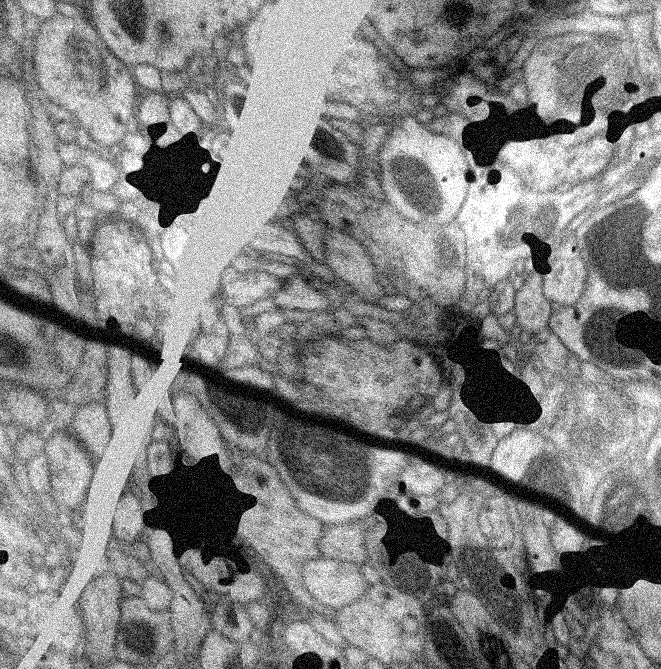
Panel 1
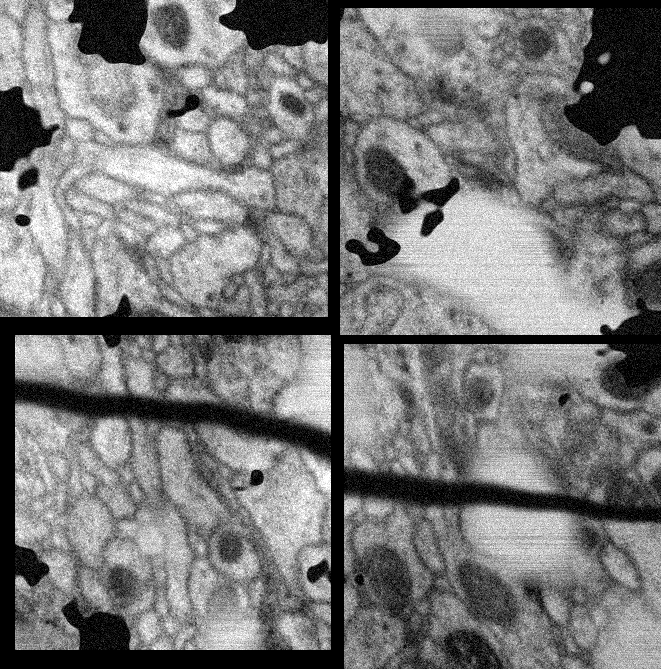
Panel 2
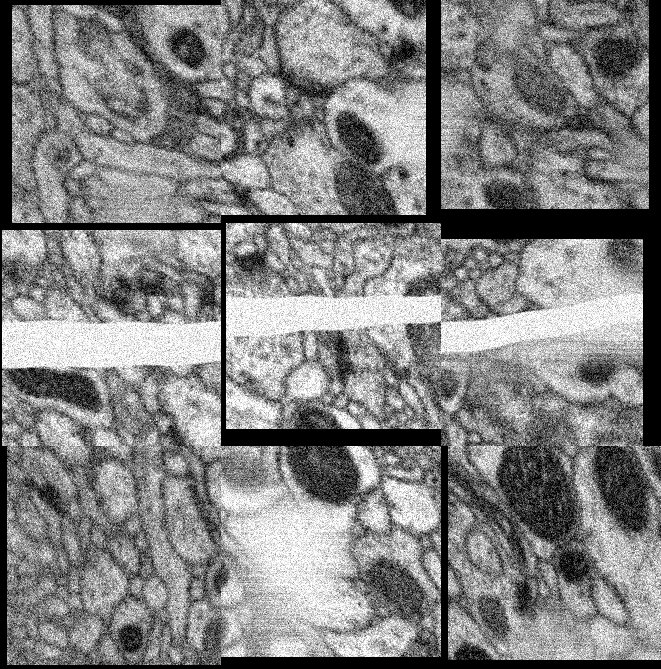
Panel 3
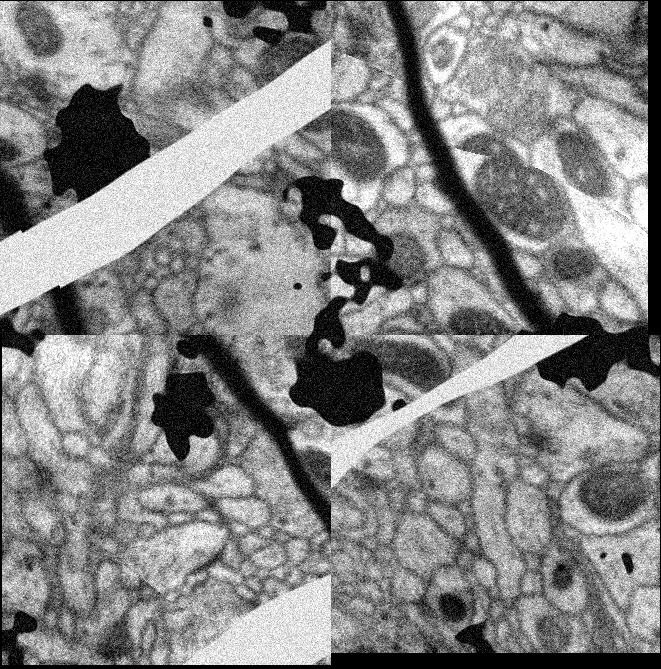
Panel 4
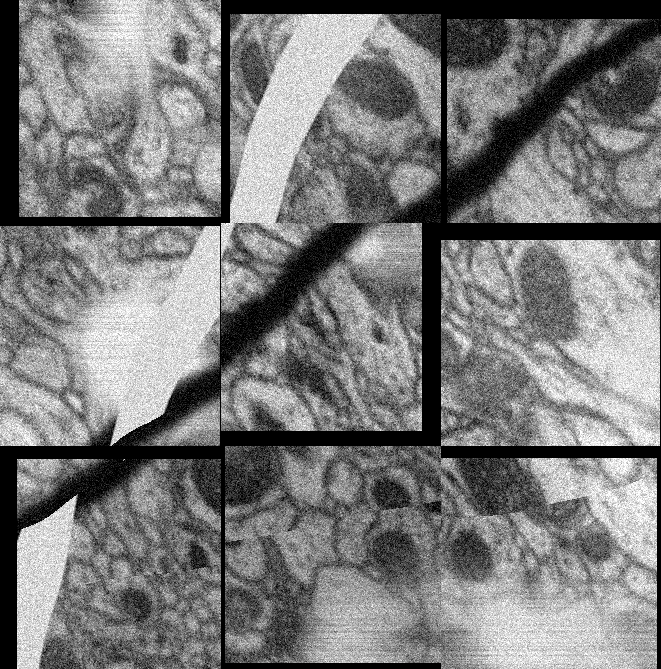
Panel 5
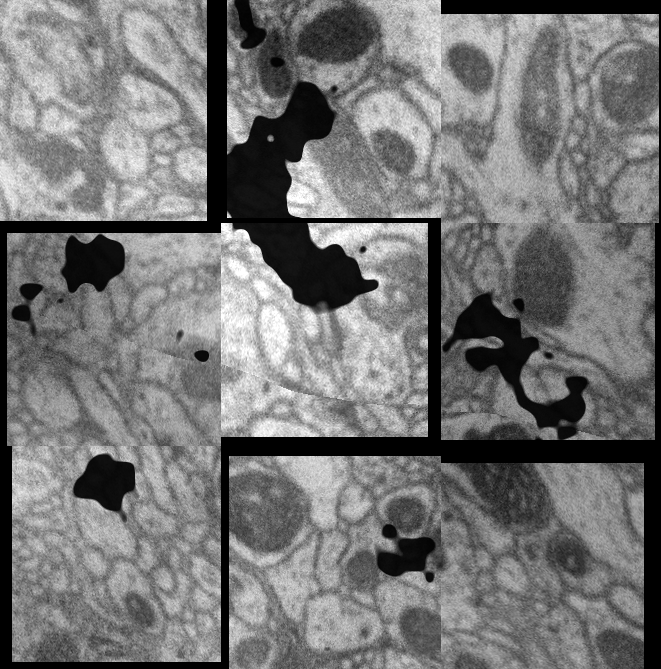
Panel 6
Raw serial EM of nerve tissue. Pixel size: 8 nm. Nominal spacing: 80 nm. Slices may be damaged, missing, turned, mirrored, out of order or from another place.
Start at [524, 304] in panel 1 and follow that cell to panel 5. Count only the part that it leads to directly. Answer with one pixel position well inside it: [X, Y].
[488, 273]

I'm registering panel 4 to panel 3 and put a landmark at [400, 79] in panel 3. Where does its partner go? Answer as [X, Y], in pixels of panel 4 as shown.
[34, 102]

